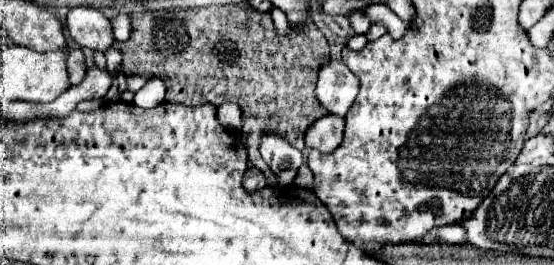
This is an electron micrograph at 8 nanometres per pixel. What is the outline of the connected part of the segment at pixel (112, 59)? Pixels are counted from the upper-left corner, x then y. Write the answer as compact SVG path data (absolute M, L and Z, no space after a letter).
M109 49L105 52L106 57L106 68L111 73L113 78L112 87L116 87L116 91L118 91L118 68L122 62L122 54L117 49Z

